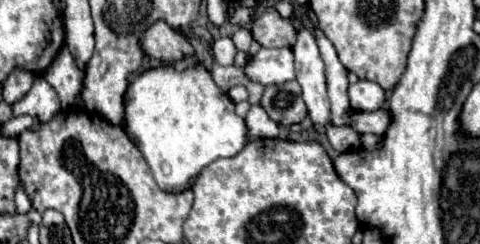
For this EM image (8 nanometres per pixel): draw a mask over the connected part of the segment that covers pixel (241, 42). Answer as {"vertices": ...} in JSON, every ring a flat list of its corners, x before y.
{"vertices":[[246,28,236,30,236,34,232,36,232,40,234,40,236,48,242,48,242,50,246,52,246,62,250,62,250,60,252,60,252,56,248,54,248,48,250,48,250,40,252,40,252,38,248,38,248,36,250,36,250,30,246,30]]}

